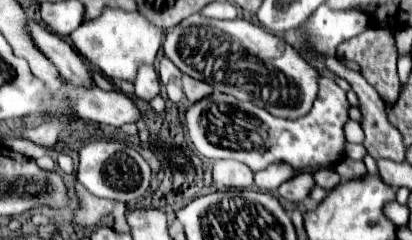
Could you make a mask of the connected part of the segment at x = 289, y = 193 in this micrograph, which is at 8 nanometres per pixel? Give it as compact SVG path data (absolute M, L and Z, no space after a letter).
M302 172L296 178L280 184L276 188L276 194L282 196L282 198L286 198L286 200L290 200L290 202L300 202L300 200L304 200L308 196L308 192L310 192L312 186L314 186L312 174L310 172Z

